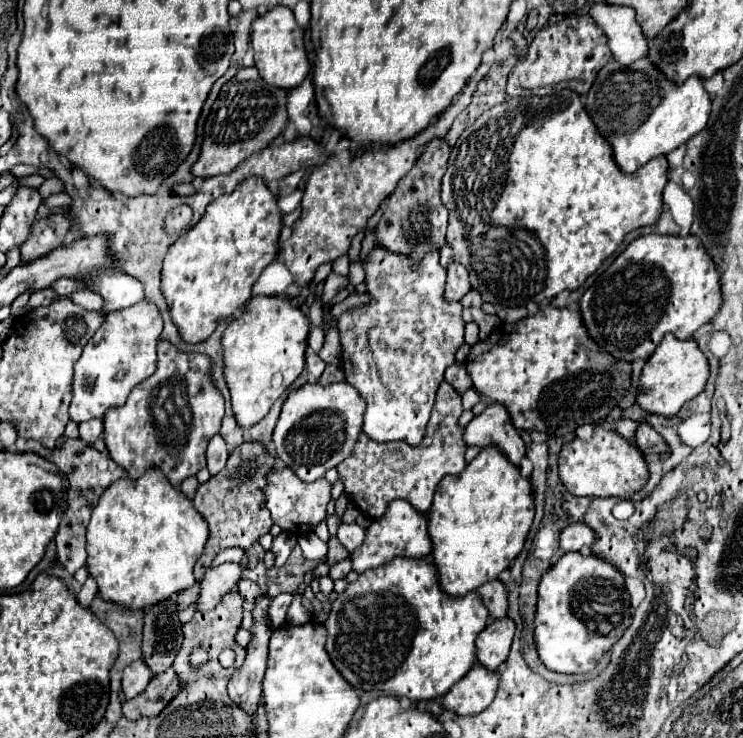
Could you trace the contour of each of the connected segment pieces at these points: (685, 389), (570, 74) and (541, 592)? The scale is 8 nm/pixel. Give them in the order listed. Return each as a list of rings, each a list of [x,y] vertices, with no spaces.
[[[665,335],[657,349],[651,353],[647,363],[643,365],[643,373],[639,379],[641,391],[637,393],[637,403],[647,413],[657,413],[665,417],[673,417],[679,413],[683,403],[693,399],[705,389],[709,377],[709,363],[707,357],[699,351],[693,339],[679,341],[673,335]]]
[[[589,13],[567,15],[557,23],[551,23],[537,31],[533,43],[527,49],[527,55],[521,57],[509,73],[505,93],[509,97],[531,97],[535,91],[547,89],[549,85],[556,86],[563,81],[571,83],[575,93],[583,95],[593,85],[597,73],[605,63],[611,61],[611,51],[607,47],[607,37],[599,29],[599,25],[591,19]]]
[[[565,553],[551,565],[537,589],[535,645],[539,659],[553,673],[589,673],[625,633],[631,601],[623,575],[597,555]]]

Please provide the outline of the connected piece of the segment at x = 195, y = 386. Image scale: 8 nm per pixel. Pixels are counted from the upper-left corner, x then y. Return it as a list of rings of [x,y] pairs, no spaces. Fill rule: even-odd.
[[[159,341],[155,373],[131,391],[123,407],[105,413],[103,439],[109,457],[121,465],[131,479],[157,467],[173,487],[179,487],[183,479],[195,477],[205,467],[209,439],[219,433],[225,413],[221,393],[209,383],[209,369],[209,357],[187,355],[171,343]]]

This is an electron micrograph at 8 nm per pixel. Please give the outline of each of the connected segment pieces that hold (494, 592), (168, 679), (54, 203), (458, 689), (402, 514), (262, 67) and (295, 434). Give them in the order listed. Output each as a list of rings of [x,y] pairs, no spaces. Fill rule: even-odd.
[[[489,581],[477,589],[483,605],[489,611],[491,619],[503,619],[507,613],[507,591],[501,581]]]
[[[173,669],[155,675],[143,693],[123,703],[123,717],[129,721],[137,721],[139,717],[157,717],[169,705],[177,689],[181,689],[181,685]]]
[[[55,193],[55,195],[49,195],[47,199],[43,199],[43,205],[47,207],[67,207],[71,203],[71,197],[67,193]]]
[[[477,663],[441,699],[441,707],[455,715],[477,715],[489,707],[497,693],[497,673],[481,671]]]
[[[395,499],[389,503],[385,515],[381,519],[375,519],[365,535],[365,541],[361,547],[357,547],[351,553],[353,571],[363,573],[367,569],[375,569],[379,565],[389,563],[395,557],[407,557],[407,559],[423,559],[431,553],[431,539],[427,533],[427,519],[419,511],[413,511],[409,503]]]
[[[287,7],[269,9],[265,15],[257,17],[251,25],[251,45],[255,51],[255,67],[261,79],[279,89],[293,89],[301,85],[301,81],[309,73],[309,59],[303,43],[303,29],[293,19],[293,11]]]
[[[305,383],[297,391],[291,391],[281,407],[279,421],[273,429],[273,443],[277,457],[301,479],[301,481],[315,481],[325,475],[327,469],[337,467],[343,459],[353,453],[357,437],[363,427],[363,411],[365,401],[361,399],[359,391],[355,391],[349,383],[333,383],[333,385],[319,385],[319,383]]]

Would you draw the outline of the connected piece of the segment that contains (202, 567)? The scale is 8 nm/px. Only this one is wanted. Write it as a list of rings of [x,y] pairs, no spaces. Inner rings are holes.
[[[243,443],[229,455],[225,469],[213,475],[207,483],[199,485],[193,497],[193,507],[207,521],[209,539],[203,555],[197,561],[197,567],[193,569],[197,579],[201,579],[201,575],[207,571],[207,567],[211,565],[211,561],[217,557],[219,551],[227,547],[249,549],[255,541],[259,541],[261,535],[269,533],[273,521],[263,503],[263,497],[265,497],[265,475],[273,469],[273,461],[275,459],[267,453],[267,449],[261,443]]]

